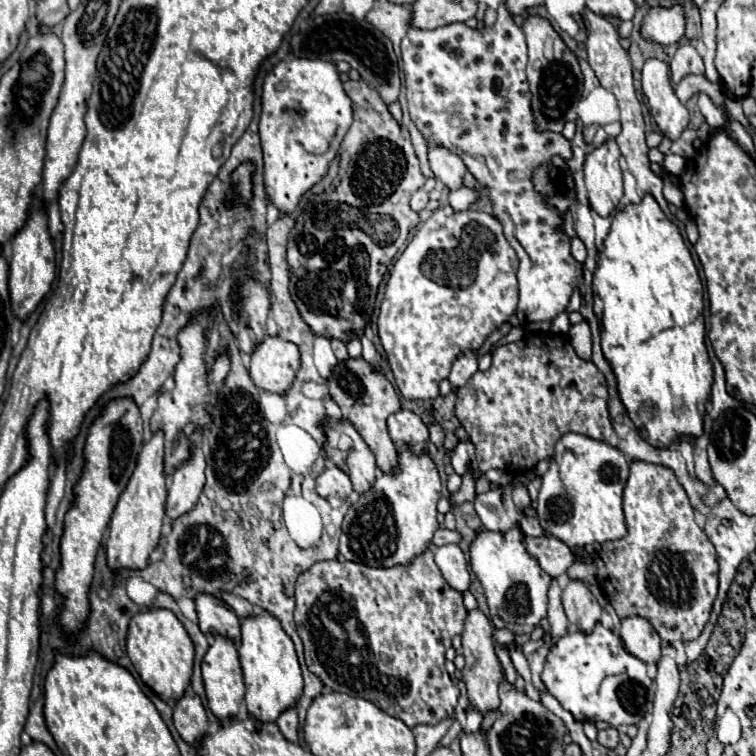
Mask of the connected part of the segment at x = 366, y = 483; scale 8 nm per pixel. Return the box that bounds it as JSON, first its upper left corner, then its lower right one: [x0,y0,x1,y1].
[326,419,376,493]

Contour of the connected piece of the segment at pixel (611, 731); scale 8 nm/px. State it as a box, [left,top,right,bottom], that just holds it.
[598,727,618,749]

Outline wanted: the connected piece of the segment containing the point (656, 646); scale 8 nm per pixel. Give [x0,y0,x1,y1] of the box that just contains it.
[620,617,660,663]

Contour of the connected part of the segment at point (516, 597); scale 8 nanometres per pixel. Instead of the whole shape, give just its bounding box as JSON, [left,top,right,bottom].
[470,527,552,635]

